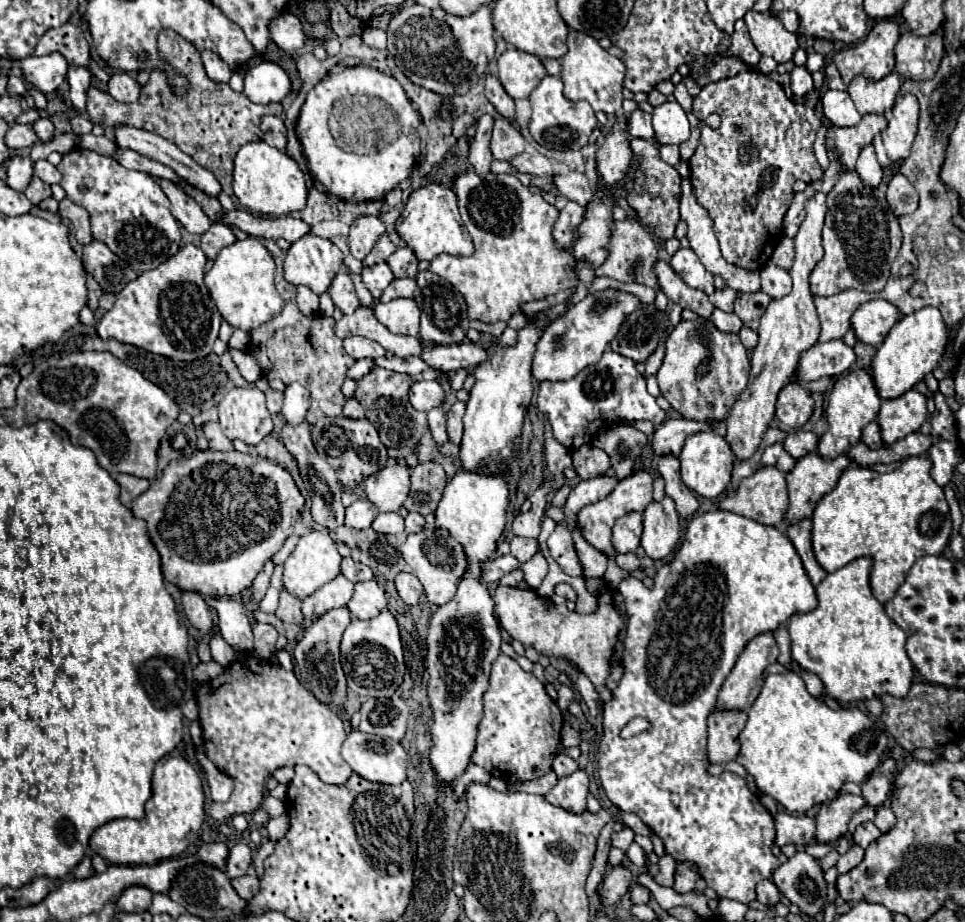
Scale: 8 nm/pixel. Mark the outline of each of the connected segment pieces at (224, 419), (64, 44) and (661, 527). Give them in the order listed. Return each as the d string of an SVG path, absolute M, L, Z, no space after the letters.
M235 387L217 409L221 429L231 441L241 439L247 445L259 445L275 429L273 417L265 407L265 395L259 389Z
M65 23L57 29L49 29L37 43L33 55L49 55L53 51L59 51L67 59L67 63L89 65L89 43L83 37L83 31L71 23Z
M663 497L661 501L651 501L643 511L643 535L641 547L647 557L663 559L671 555L679 543L681 527L675 503L671 497Z

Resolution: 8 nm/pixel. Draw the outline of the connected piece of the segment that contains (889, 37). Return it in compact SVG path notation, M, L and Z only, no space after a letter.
M879 21L865 43L853 45L835 55L833 63L837 65L845 83L849 83L855 75L863 75L867 79L881 79L895 69L895 43L899 39L899 25L893 21Z

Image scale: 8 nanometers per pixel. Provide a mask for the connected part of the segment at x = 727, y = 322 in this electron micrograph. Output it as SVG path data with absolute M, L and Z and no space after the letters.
M715 309L711 315L711 321L715 323L715 327L723 333L739 333L739 329L743 327L741 319L735 313L725 313L721 309Z

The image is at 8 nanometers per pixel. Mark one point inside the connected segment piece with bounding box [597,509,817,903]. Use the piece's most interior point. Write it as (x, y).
(732, 579)

